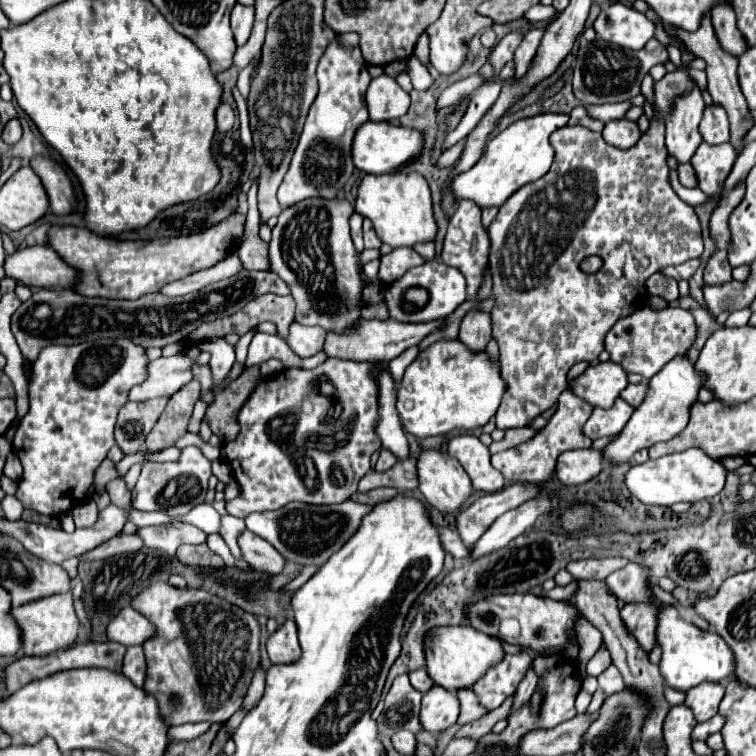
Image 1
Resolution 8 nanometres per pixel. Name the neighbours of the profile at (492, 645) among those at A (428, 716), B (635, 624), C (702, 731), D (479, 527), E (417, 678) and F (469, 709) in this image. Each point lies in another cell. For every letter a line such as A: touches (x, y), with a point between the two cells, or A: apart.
A: touches (446, 688)
B: apart
C: apart
D: apart
E: touches (429, 675)
F: touches (463, 688)

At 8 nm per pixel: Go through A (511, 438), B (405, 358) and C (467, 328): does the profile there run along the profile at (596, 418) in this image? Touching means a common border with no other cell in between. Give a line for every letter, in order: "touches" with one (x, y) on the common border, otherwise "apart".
A: apart
B: apart
C: apart

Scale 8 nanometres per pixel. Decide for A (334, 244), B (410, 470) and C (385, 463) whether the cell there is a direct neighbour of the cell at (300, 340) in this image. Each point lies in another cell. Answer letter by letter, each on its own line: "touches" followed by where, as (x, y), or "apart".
A: touches (308, 325)
B: apart
C: apart

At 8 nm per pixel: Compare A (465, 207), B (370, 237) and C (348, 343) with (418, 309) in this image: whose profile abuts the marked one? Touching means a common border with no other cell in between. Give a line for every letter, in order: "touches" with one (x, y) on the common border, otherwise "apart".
A: touches (459, 272)
B: apart
C: touches (415, 322)

